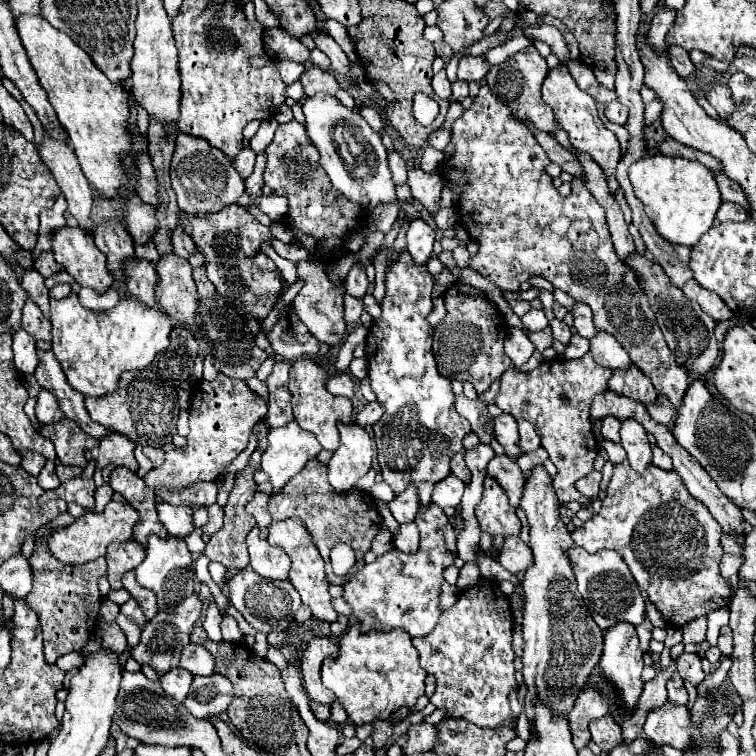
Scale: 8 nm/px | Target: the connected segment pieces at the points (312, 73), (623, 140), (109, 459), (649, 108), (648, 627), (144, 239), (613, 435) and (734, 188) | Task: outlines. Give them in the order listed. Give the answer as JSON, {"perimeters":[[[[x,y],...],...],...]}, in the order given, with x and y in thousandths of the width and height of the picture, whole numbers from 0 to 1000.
{"perimeters":[[[[409,87],[398,98],[398,111],[401,111],[406,127],[417,127],[417,124],[438,124],[438,127],[443,127],[451,119],[443,101],[438,95],[430,95],[430,93],[419,90],[419,87]]],[[[788,136],[788,142],[791,146],[792,155],[798,161],[798,164],[816,180],[821,192],[821,205],[824,206],[824,204],[827,204],[827,201],[829,200],[829,188],[832,185],[832,177],[828,169],[825,167],[807,161],[802,156],[799,151],[799,143],[800,143],[799,136]]],[[[149,571],[147,577],[136,579],[131,585],[131,590],[126,595],[120,595],[115,603],[118,603],[118,608],[126,608],[131,622],[136,622],[139,616],[163,616],[173,624],[181,624],[184,614],[176,603],[176,593],[179,593],[179,587],[173,587],[173,582]]],[[[864,132],[864,135],[858,135],[856,140],[853,140],[853,153],[856,153],[856,164],[861,164],[861,161],[866,161],[872,153],[874,153],[874,148],[877,148],[877,138],[872,138],[874,132]]],[[[858,817],[851,820],[851,825],[843,831],[843,841],[845,841],[845,854],[848,860],[858,860],[858,847],[861,847],[861,836],[864,836],[864,825],[858,823]]],[[[176,259],[165,267],[165,291],[171,310],[181,323],[194,323],[202,317],[208,307],[208,288],[205,275],[200,270],[187,267],[184,259]]],[[[803,550],[803,553],[798,553],[798,563],[795,563],[795,574],[798,574],[798,579],[800,582],[806,582],[806,585],[821,585],[819,582],[819,566],[821,566],[821,558],[819,556],[813,556],[811,550]]],[[[946,228],[946,238],[948,238],[948,246],[954,251],[954,259],[959,267],[970,267],[970,270],[978,270],[983,272],[988,280],[993,278],[991,267],[988,267],[988,259],[985,254],[978,249],[978,243],[970,243],[967,238],[962,238],[962,233],[956,228]]]]}

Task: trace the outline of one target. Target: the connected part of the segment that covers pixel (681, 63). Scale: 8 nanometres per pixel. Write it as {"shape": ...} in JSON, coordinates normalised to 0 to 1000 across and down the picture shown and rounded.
{"shape":[[[885,61],[885,82],[888,90],[901,101],[901,103],[911,103],[917,95],[917,85],[911,79],[909,66],[898,63],[898,61]]]}

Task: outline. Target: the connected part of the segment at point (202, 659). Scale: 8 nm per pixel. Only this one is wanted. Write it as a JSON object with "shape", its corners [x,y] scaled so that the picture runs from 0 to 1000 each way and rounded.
{"shape":[[[250,852],[239,860],[237,881],[250,886],[255,894],[276,894],[282,889],[282,868],[258,852]]]}

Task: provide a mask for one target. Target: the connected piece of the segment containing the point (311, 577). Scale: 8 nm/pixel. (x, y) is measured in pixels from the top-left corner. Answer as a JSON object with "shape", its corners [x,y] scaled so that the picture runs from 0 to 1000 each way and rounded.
{"shape":[[[372,688],[372,690],[361,690],[356,698],[356,709],[353,717],[358,722],[372,722],[377,728],[377,733],[385,738],[385,757],[382,757],[382,770],[390,775],[390,780],[398,786],[401,799],[411,807],[411,812],[419,820],[427,823],[443,823],[446,820],[446,810],[438,802],[438,788],[435,788],[435,772],[430,765],[430,754],[427,754],[427,738],[422,735],[417,720],[411,720],[411,709],[406,709],[406,701],[401,698],[401,693],[396,693],[396,688]]]}

